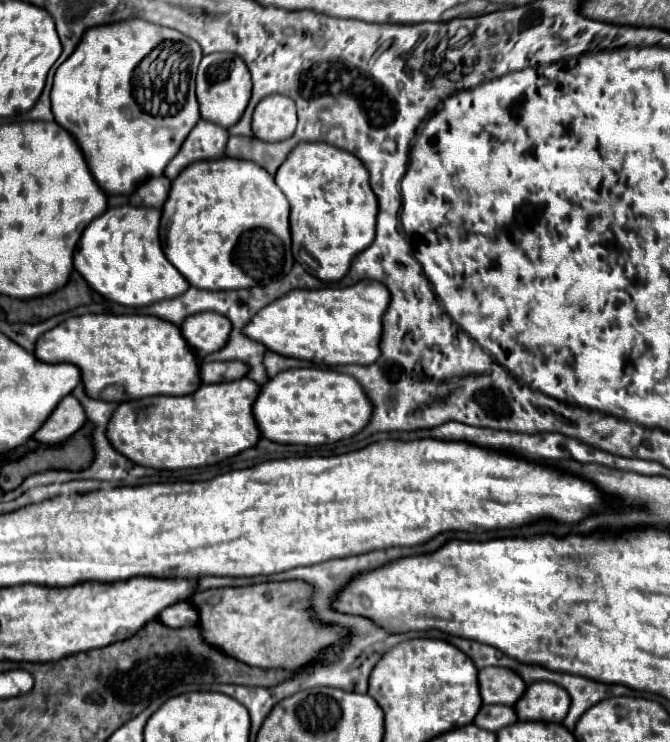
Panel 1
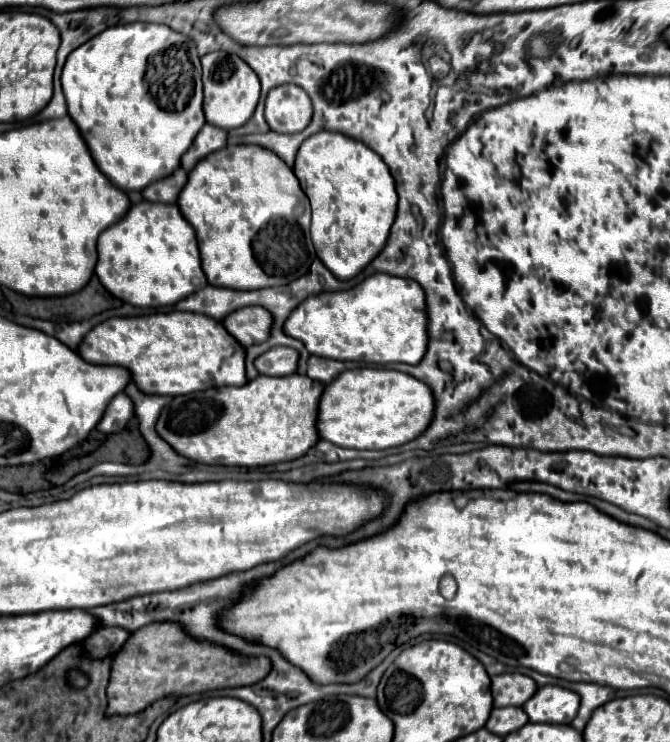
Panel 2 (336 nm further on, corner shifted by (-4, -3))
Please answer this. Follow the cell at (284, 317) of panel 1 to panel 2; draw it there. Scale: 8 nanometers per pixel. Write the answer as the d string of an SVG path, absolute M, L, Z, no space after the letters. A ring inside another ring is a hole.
M373 274L365 278L359 286L341 290L341 292L321 292L307 296L287 318L285 334L301 340L309 354L331 358L331 360L355 360L369 364L417 364L427 350L427 334L425 334L427 318L425 318L425 294L421 286L407 278L397 278L391 274Z

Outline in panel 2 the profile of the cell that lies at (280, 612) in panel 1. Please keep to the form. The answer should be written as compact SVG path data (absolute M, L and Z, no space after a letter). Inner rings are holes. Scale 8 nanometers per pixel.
M163 620L147 624L131 634L127 646L113 656L107 686L107 714L135 714L169 694L185 696L217 688L251 686L271 672L271 660L267 656L245 656L227 646L211 640L197 640L183 632L183 624Z

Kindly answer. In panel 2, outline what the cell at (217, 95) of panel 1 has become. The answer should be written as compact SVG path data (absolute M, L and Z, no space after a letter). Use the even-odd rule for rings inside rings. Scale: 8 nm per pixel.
M229 52L205 54L201 58L201 64L203 64L203 86L205 86L203 110L207 122L223 130L243 126L253 116L255 106L259 102L261 84L257 74L237 54L229 54Z

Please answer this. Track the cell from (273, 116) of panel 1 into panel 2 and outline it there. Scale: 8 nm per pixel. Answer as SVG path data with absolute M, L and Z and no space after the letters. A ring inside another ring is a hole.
M277 86L267 94L265 120L271 130L279 134L293 134L307 128L313 108L307 92L299 86Z

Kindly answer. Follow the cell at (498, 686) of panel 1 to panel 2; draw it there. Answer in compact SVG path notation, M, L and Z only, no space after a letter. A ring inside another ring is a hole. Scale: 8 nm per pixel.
M499 674L491 678L493 706L523 706L537 690L533 678L525 674Z

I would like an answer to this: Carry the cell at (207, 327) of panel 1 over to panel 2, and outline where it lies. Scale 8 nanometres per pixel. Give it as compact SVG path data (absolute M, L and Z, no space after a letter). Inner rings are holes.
M247 306L231 312L223 326L241 346L253 346L269 338L269 328L273 324L271 314L261 306Z

